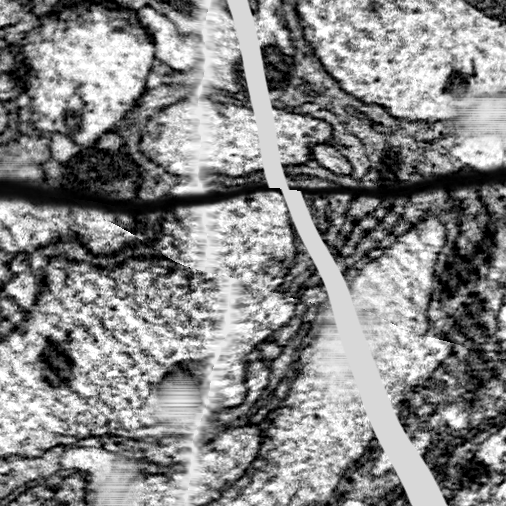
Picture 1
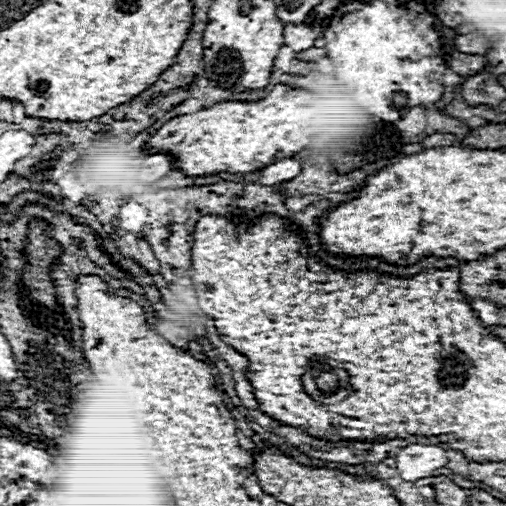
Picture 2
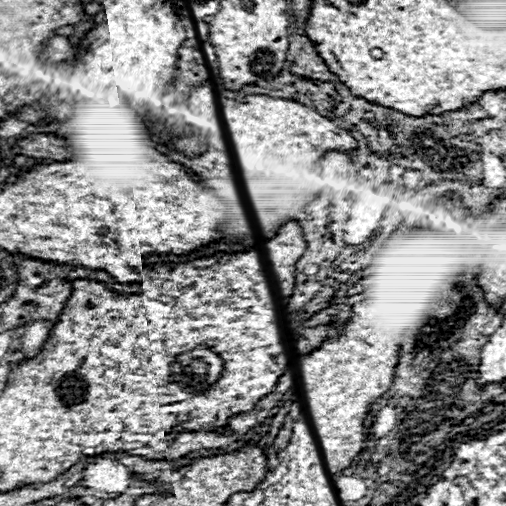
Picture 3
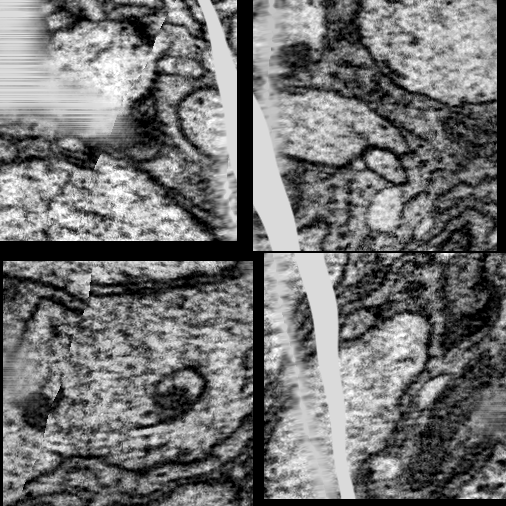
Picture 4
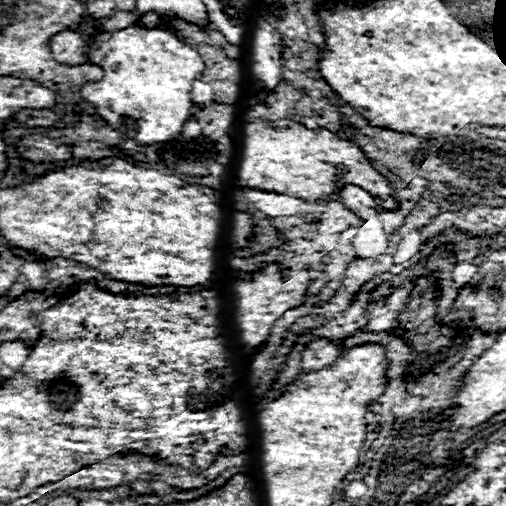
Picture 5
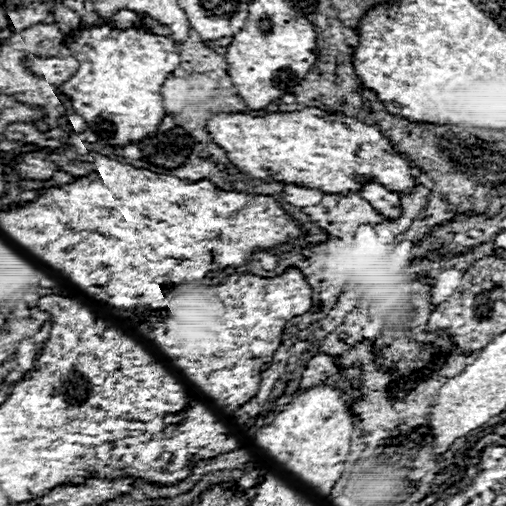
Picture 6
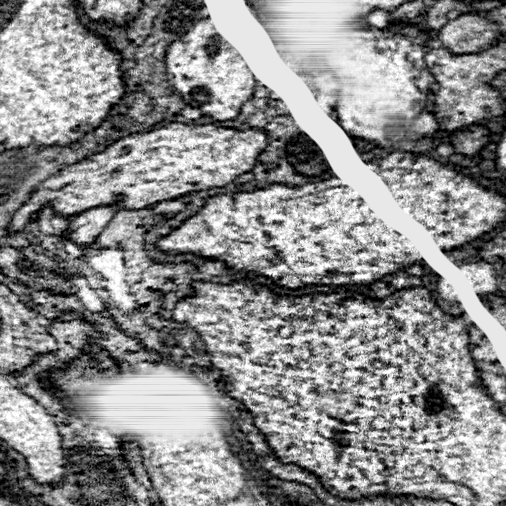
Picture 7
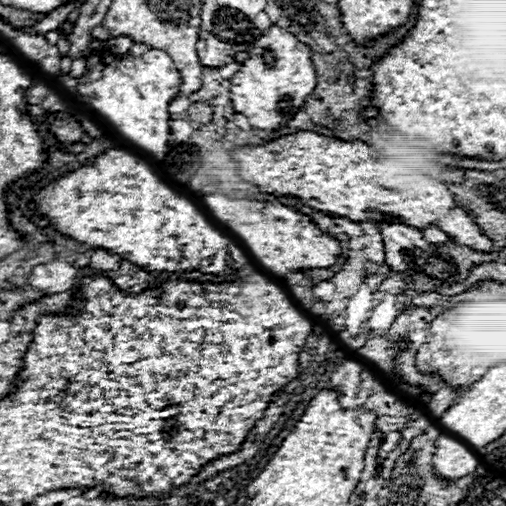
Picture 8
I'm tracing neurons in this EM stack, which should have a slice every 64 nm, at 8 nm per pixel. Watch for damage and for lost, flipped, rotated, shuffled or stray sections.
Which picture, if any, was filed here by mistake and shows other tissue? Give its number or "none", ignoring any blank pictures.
none

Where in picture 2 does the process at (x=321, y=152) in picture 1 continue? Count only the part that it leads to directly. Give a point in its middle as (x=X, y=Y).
(x=155, y=167)

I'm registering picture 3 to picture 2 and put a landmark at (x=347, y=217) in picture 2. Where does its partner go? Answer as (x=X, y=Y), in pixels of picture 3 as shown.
(x=181, y=201)

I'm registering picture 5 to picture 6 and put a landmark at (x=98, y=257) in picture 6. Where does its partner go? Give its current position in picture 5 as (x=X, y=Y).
(x=123, y=238)

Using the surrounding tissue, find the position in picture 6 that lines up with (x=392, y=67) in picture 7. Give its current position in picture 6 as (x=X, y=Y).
(x=110, y=74)

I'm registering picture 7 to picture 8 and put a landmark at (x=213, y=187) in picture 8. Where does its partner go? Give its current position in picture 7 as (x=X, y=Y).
(x=271, y=176)

